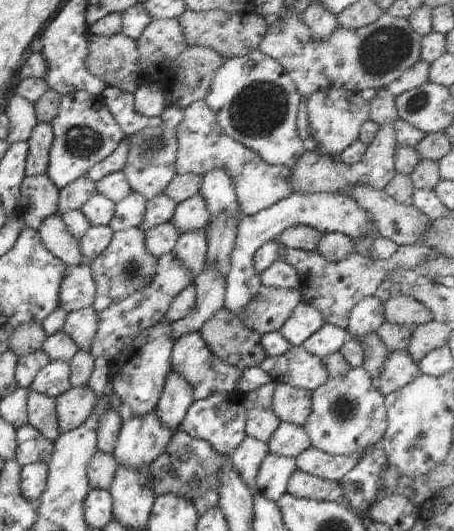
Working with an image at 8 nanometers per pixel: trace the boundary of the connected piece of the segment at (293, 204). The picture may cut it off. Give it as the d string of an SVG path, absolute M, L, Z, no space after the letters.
M291 193L273 206L254 215L239 216L236 226L236 243L230 256L230 269L226 276L224 307L238 316L257 294L262 285L260 274L253 266L253 257L260 246L267 241L278 240L280 234L289 227L307 225L319 232L341 233L352 241L365 237L381 237L376 222L347 194L340 193Z

